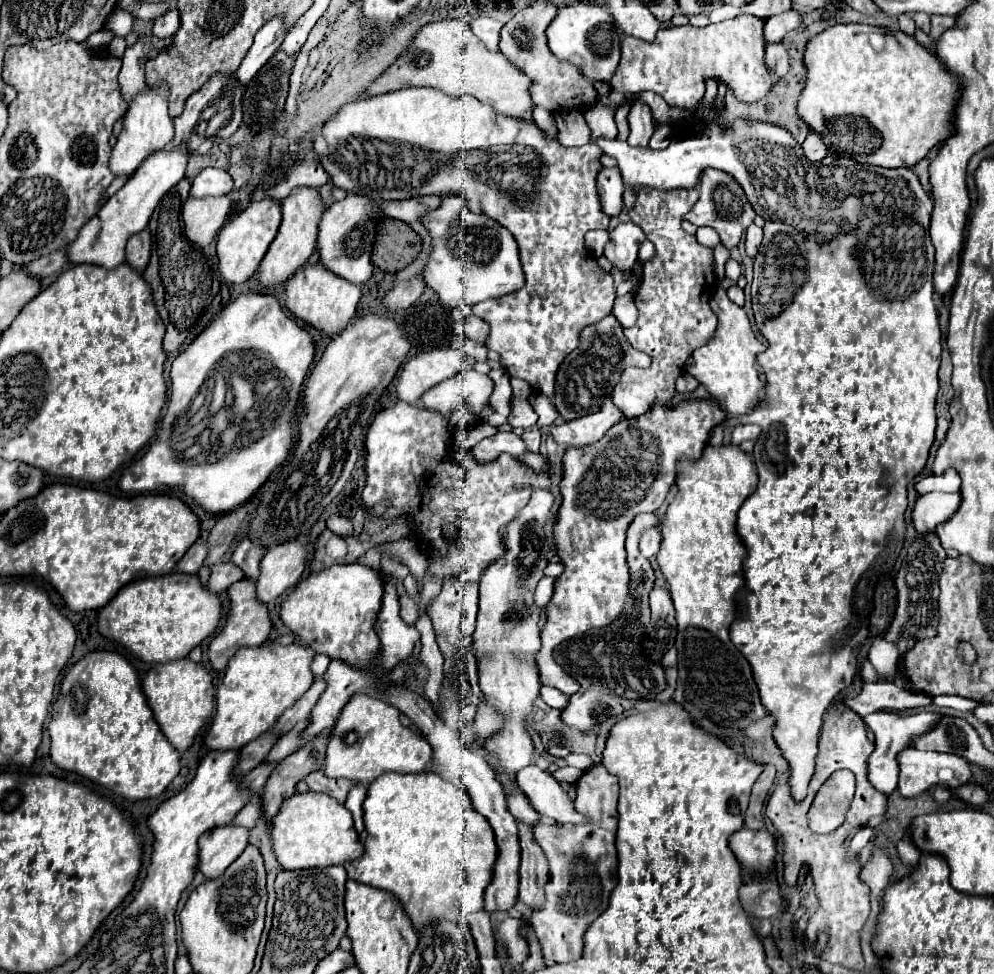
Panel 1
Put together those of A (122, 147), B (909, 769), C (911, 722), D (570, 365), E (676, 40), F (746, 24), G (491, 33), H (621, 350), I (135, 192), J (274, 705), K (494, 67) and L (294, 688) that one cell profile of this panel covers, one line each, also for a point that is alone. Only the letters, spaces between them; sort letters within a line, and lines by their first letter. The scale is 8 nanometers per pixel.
A
B
C
D H
E F
G
I
J L
K

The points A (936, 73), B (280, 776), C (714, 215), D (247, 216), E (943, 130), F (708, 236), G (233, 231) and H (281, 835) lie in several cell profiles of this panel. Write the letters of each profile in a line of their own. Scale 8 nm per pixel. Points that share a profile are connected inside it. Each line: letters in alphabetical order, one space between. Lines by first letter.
A E
B
C
D G
F
H

